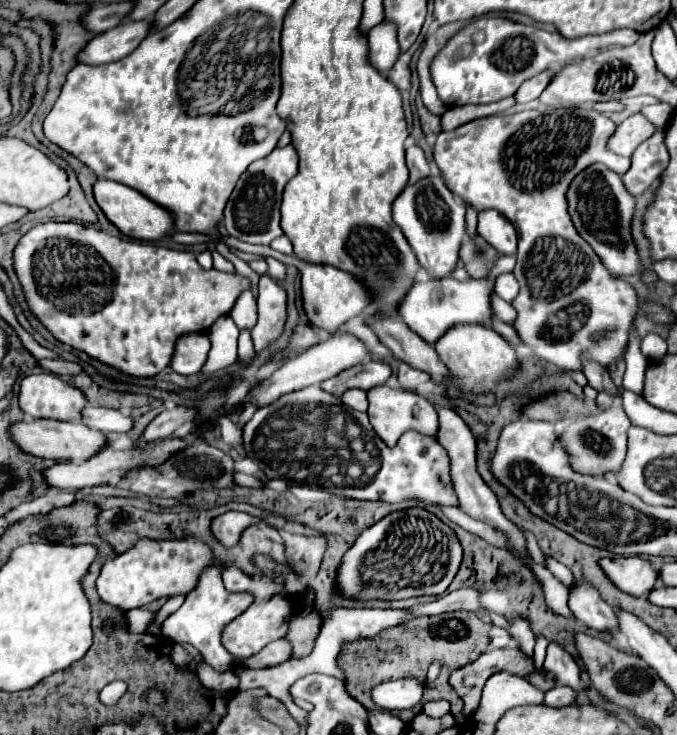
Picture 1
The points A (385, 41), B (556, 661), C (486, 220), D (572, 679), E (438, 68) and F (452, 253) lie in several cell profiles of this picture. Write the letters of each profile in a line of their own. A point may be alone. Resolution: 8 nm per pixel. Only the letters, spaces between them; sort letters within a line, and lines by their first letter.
A
B D
C
E
F

